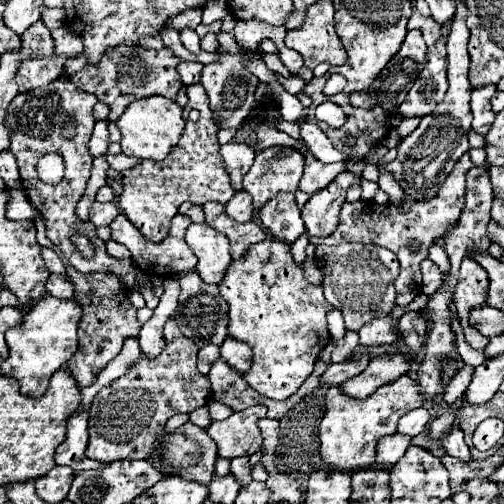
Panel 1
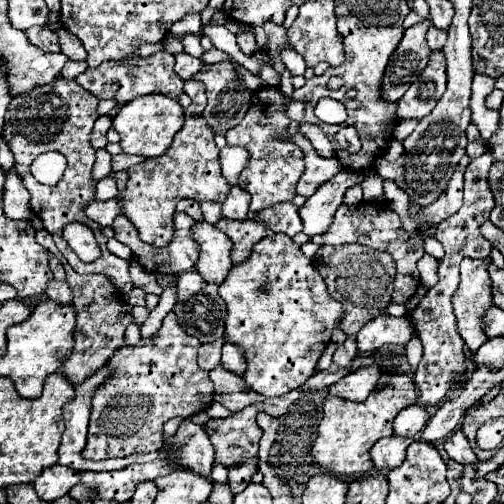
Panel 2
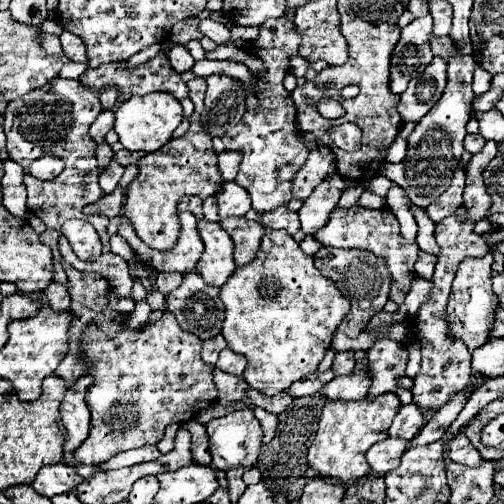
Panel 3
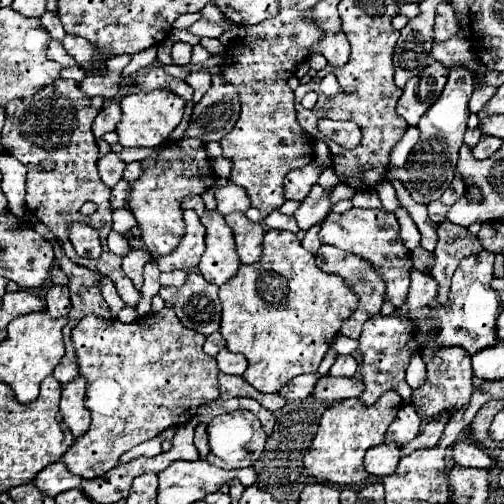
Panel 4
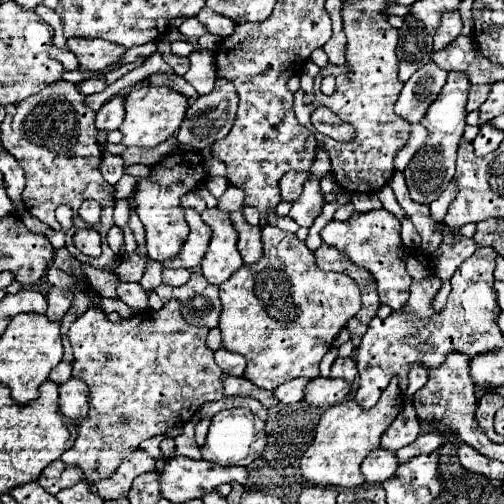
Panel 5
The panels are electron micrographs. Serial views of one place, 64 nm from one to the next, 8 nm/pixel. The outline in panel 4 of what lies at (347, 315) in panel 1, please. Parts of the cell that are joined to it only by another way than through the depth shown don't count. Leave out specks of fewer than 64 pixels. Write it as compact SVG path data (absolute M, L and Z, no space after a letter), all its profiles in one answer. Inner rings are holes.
M320 246L320 250L316 252L316 264L320 270L324 272L332 272L332 274L338 274L342 276L344 280L348 280L348 286L358 294L360 298L360 304L358 304L358 310L342 324L342 334L352 338L352 340L358 340L360 338L360 332L362 332L362 326L368 318L380 314L380 306L382 306L382 296L384 296L384 282L380 278L380 274L376 274L376 270L366 262L366 260L360 260L358 256L350 254L350 252L344 252L344 250L338 250L338 248L332 248L332 246Z

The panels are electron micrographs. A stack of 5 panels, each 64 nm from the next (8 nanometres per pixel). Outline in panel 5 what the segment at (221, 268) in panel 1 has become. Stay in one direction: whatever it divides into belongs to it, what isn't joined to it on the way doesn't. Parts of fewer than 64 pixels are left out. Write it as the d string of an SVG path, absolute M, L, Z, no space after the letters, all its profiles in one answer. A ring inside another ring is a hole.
M204 212L202 220L212 226L212 240L202 260L202 274L212 284L228 280L244 262L236 248L236 230L226 212Z

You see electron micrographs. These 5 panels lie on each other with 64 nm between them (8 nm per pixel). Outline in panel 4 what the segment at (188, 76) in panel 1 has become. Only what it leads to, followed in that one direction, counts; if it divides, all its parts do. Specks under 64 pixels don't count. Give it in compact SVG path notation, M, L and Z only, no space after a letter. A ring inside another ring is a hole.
M176 42L172 46L174 64L188 64L190 62L190 54L192 54L192 46L186 44L186 42Z

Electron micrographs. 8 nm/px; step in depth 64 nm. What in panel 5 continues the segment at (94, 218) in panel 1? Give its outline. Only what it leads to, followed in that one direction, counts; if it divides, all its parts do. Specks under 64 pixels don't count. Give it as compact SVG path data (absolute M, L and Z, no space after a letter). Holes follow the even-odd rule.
M124 174L122 178L120 178L120 182L114 186L114 196L116 198L132 198L132 194L134 194L134 190L136 190L136 182L138 182L138 178L134 178L134 176L130 176L130 174Z

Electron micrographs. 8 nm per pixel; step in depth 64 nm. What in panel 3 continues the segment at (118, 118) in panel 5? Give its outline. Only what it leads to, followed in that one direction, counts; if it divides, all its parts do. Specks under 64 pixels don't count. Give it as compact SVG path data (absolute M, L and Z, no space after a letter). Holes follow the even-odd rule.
M102 110L96 122L90 126L90 136L96 142L104 142L104 136L114 128L114 110Z

